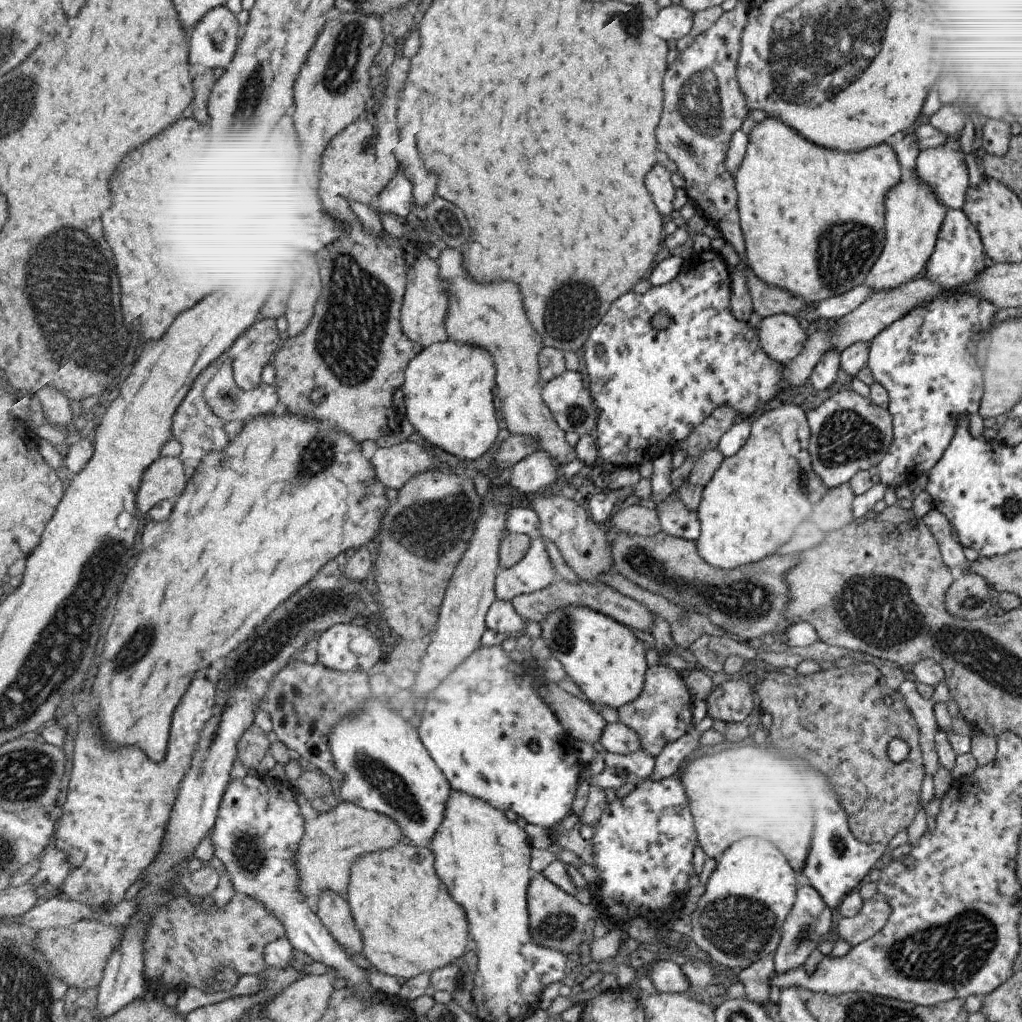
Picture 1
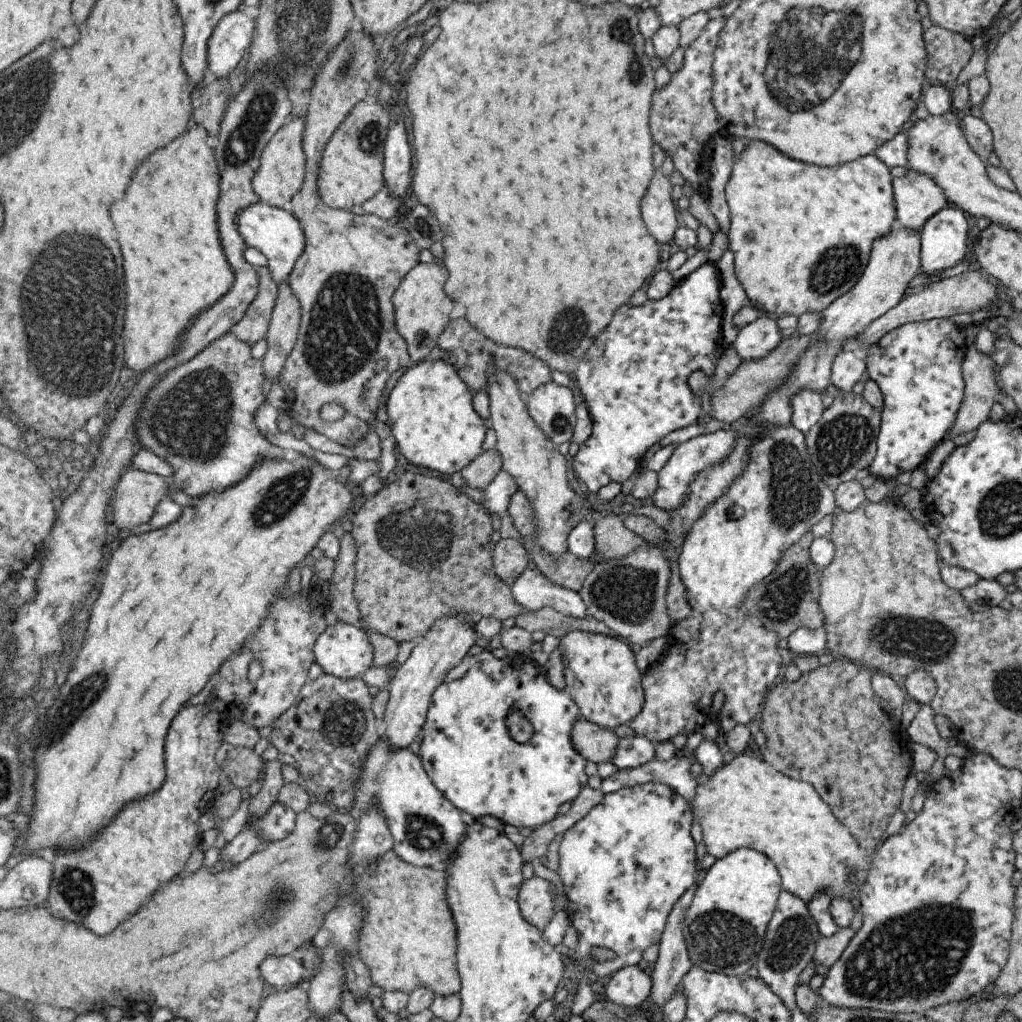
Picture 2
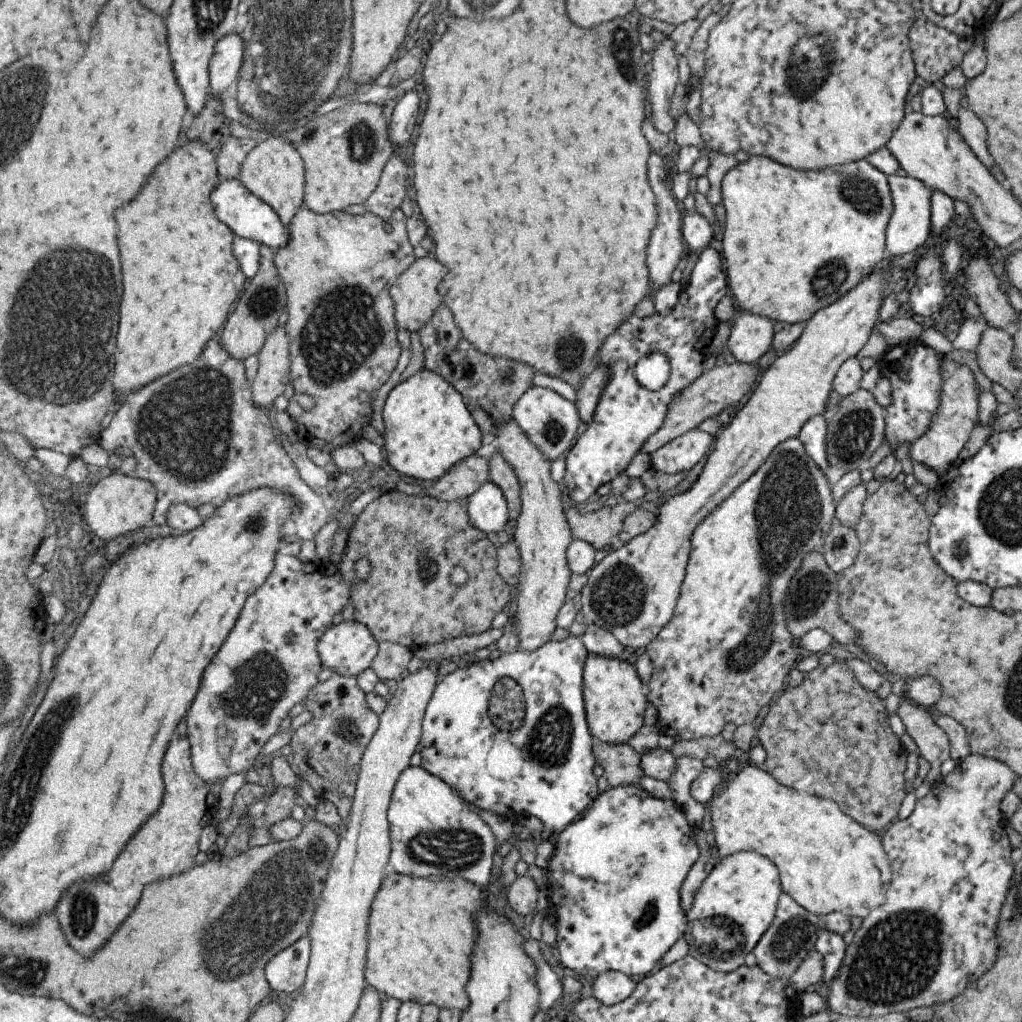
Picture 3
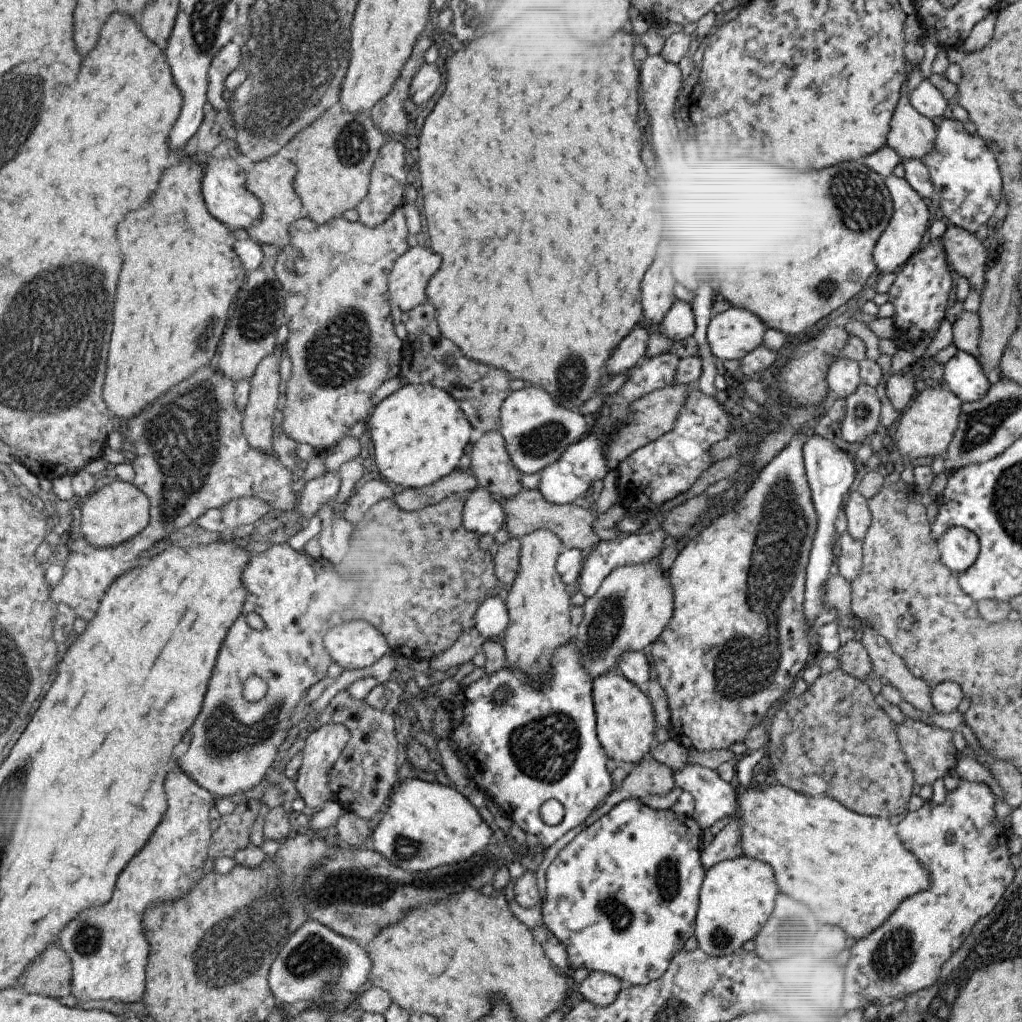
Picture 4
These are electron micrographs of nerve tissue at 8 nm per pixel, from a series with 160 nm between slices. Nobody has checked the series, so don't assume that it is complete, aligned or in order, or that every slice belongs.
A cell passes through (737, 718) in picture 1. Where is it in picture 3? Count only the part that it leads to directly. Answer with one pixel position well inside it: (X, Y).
(725, 653)

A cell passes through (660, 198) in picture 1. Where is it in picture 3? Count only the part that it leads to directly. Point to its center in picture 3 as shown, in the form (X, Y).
(665, 248)

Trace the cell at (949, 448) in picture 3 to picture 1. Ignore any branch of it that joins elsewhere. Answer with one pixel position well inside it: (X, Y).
(1006, 378)

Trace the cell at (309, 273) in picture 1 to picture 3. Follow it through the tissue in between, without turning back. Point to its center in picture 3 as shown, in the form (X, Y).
(274, 377)

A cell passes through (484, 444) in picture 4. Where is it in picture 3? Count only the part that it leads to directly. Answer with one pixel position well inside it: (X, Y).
(503, 476)

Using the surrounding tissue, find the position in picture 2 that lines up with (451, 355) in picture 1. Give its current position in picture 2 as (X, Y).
(443, 360)

